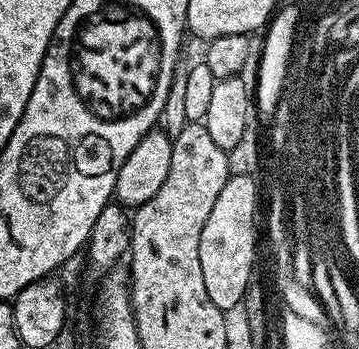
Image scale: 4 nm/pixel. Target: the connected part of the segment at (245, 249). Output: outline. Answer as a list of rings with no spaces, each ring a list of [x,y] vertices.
[[[232,174],[225,188],[221,188],[221,196],[217,196],[217,204],[213,204],[209,220],[205,220],[199,249],[203,257],[205,290],[221,311],[241,302],[249,282],[252,281],[251,272],[255,260],[255,205],[258,202],[260,205],[260,183],[249,174]]]

